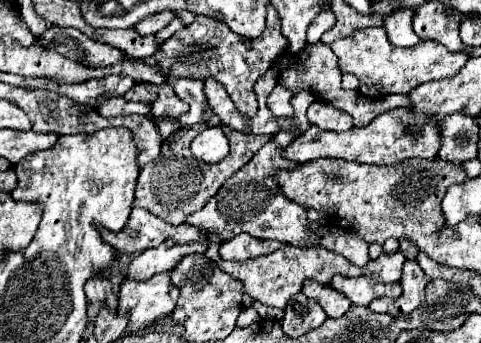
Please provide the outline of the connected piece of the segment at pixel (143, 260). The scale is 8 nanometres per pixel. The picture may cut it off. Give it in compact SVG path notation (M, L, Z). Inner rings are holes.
M163 242L157 248L149 248L141 254L137 254L127 270L127 280L137 280L145 282L153 278L159 272L169 272L175 268L175 264L185 256L193 252L203 252L203 244L193 244L193 246L179 246L171 242Z

